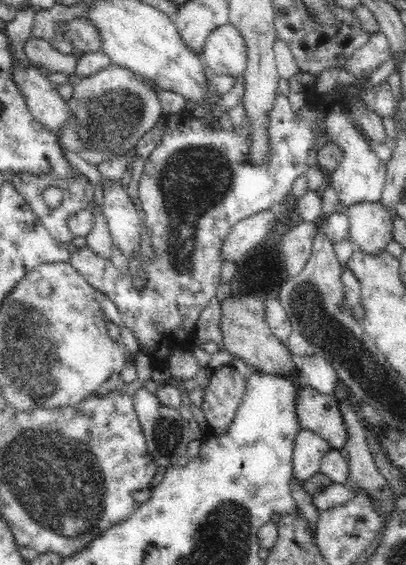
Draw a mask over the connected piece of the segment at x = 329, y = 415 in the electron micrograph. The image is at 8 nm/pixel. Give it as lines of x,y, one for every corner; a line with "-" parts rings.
306,383
298,391
294,406
298,422
303,429
321,435
332,448
346,448
343,416
332,394
319,393

